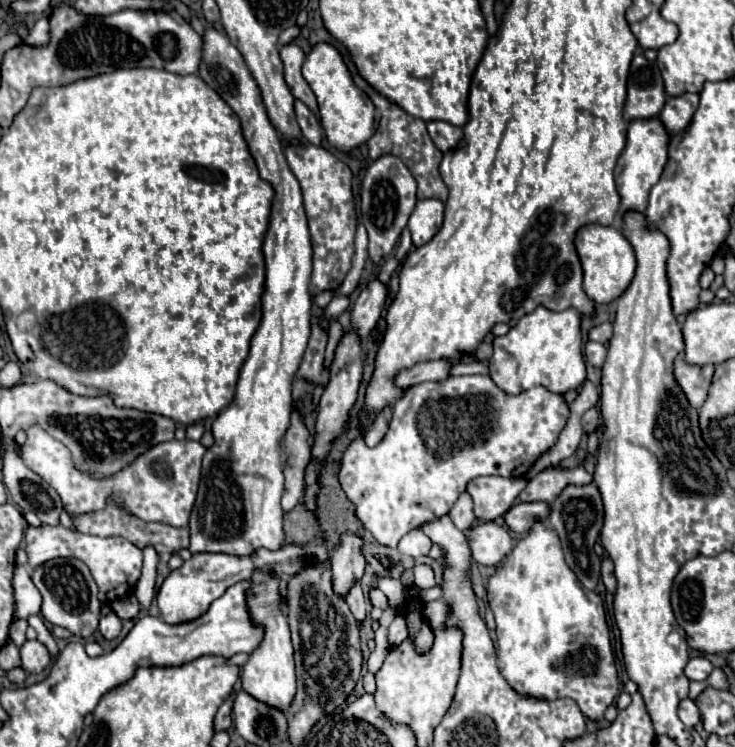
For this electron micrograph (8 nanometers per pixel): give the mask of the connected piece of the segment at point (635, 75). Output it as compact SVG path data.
M634 55L628 75L628 97L624 105L624 119L656 117L666 101L660 69L644 55Z

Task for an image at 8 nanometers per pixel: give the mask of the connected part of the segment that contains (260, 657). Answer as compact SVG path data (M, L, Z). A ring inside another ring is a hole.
M254 569L252 577L248 579L250 587L246 591L246 605L250 619L254 625L264 629L264 637L248 655L246 665L242 667L242 689L256 697L258 701L264 701L268 705L274 705L282 711L290 707L290 701L296 693L296 675L294 675L294 657L292 657L292 641L290 641L290 629L286 615L282 611L282 589L280 589L280 577L272 571Z

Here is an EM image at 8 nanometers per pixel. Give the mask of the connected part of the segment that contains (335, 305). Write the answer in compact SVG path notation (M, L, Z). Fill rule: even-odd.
M335 296L332 301L324 309L324 316L328 319L336 319L339 315L348 309L350 304L349 297Z

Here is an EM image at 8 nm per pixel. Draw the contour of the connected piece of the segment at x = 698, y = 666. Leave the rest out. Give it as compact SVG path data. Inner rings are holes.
M692 657L688 663L686 663L686 667L684 667L684 675L688 677L688 679L692 679L692 681L702 681L702 679L706 679L708 675L710 675L710 671L712 671L712 663L706 659L706 657Z

